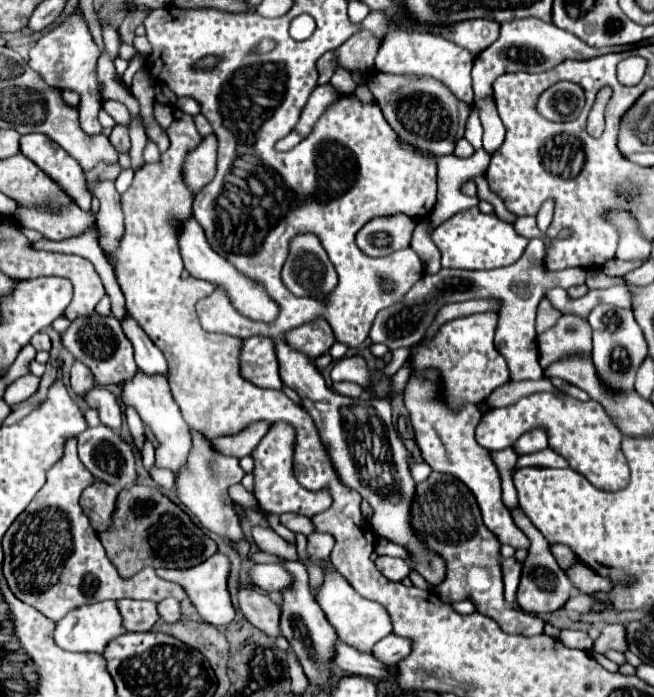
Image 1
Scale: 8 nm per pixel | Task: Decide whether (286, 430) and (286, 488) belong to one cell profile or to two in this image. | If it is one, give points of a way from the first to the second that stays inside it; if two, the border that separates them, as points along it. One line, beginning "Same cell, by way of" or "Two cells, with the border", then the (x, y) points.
Same cell, by way of (279, 464)

